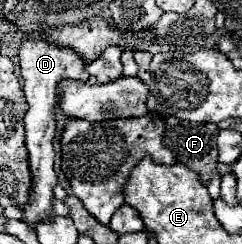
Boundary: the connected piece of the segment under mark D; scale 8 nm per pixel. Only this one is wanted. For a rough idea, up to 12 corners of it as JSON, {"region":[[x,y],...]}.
{"region":[[24,38],[32,194],[24,222],[52,218],[54,108],[62,78],[86,82],[88,60]]}

